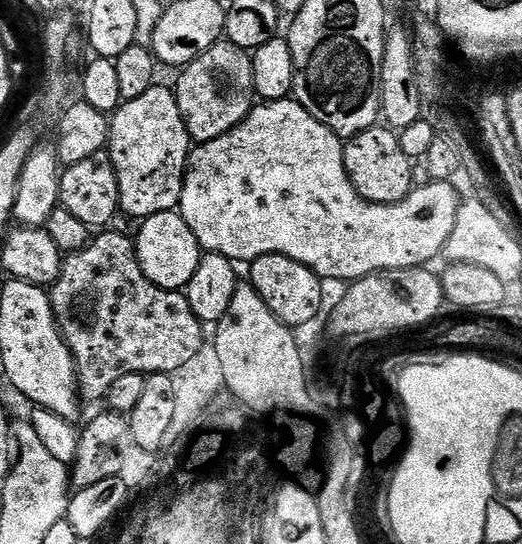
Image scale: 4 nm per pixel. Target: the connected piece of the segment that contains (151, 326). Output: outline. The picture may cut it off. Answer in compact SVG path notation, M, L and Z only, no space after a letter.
M116 232L98 234L101 235L98 238L96 235L88 246L64 259L59 280L51 287L53 314L56 315L61 334L64 335L65 342L77 361L79 390L86 399L104 399L115 380L123 380L123 376L172 376L183 364L195 360L196 354L206 345L206 327L201 319L195 316L188 297L182 291L164 290L151 280L147 280L137 259L134 239Z

